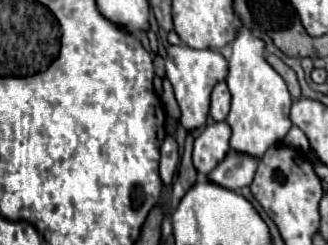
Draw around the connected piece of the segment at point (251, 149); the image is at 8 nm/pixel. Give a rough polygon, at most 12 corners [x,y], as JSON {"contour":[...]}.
{"contour":[[236,31],[226,83],[230,147],[262,157],[292,97],[264,41]]}

